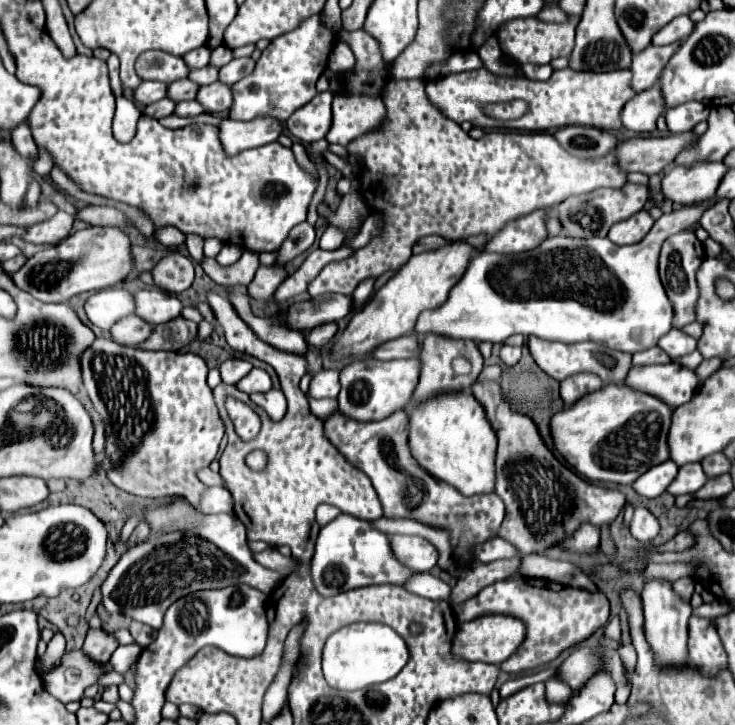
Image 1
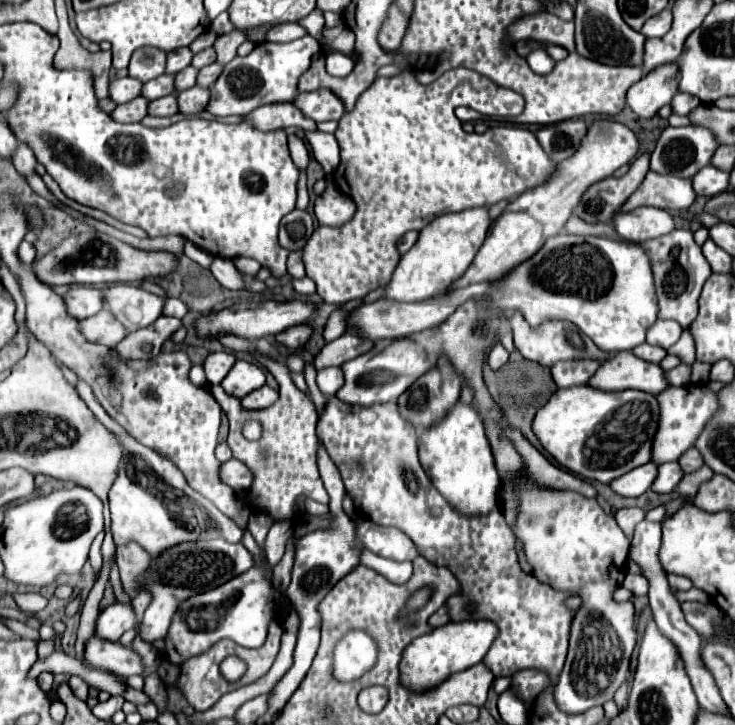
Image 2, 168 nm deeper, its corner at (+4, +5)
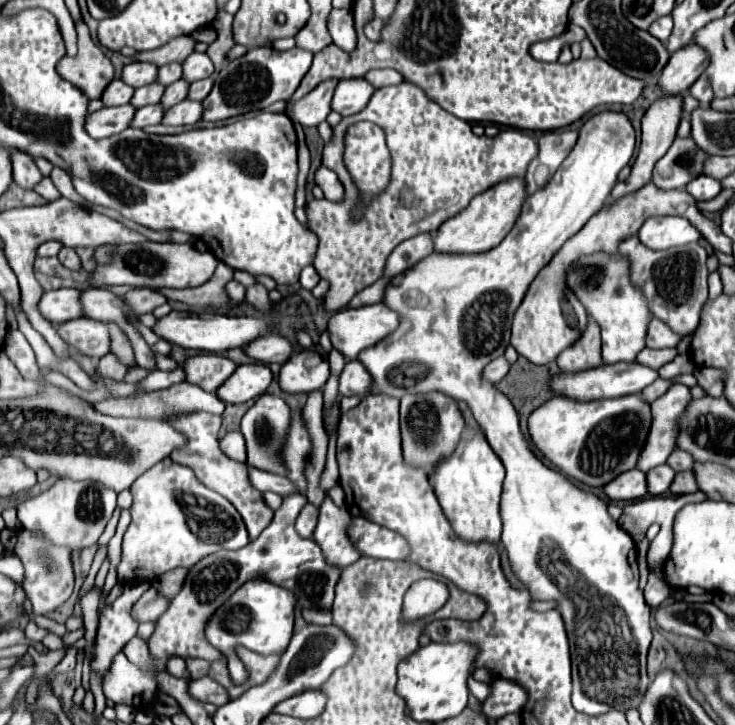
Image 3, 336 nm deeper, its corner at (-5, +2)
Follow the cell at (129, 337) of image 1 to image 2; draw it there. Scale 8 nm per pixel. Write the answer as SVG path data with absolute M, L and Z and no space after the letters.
M102 309L96 315L80 321L80 333L92 341L106 347L114 347L118 341L126 337L126 331L122 331L122 325L110 315L110 311Z

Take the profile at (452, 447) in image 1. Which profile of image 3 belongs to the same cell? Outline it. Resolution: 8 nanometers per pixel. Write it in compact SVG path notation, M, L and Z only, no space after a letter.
M481 430L473 432L471 438L461 438L455 452L437 462L431 474L431 484L437 500L449 518L451 526L463 540L487 540L499 542L501 538L501 516L499 498L501 484L505 478L505 468L499 456L491 450Z

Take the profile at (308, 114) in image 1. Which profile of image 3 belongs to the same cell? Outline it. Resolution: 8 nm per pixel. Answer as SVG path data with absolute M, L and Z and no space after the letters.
M365 78L341 80L335 88L335 94L331 100L331 110L341 114L343 118L357 114L367 106L373 90L375 88Z

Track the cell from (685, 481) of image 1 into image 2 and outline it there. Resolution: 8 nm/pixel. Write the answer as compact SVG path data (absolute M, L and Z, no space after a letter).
M662 463L658 465L658 475L654 479L654 485L652 485L652 491L656 493L670 493L676 485L678 485L678 479L682 479L682 469L678 467L678 463Z

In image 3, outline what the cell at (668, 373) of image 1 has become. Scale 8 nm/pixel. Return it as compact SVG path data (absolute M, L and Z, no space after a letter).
M619 362L619 364L603 364L595 370L587 370L587 372L579 372L579 374L559 374L553 376L551 386L569 398L575 400L599 400L599 398L619 398L619 396L627 396L627 394L639 394L643 388L647 388L651 382L655 382L659 378L657 370L635 362Z

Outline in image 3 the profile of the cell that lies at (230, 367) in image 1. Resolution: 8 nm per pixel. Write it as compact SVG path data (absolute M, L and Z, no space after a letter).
M203 354L185 362L187 382L203 386L203 390L215 392L237 368L237 364L221 354Z

